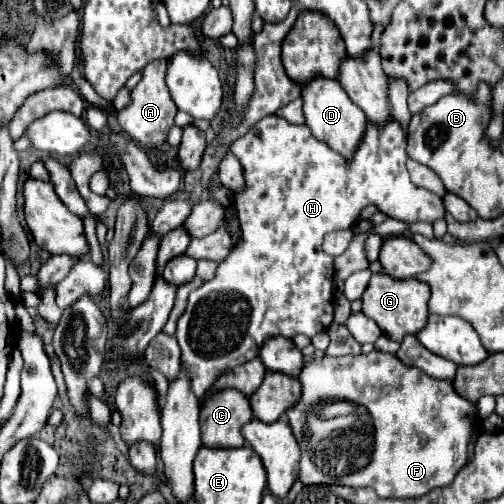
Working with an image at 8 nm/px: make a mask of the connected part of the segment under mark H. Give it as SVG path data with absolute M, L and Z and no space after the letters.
M272 114L254 124L246 136L238 138L230 146L244 170L244 188L234 192L242 238L232 248L228 258L218 266L214 278L190 292L186 310L178 318L176 326L176 340L182 350L182 368L190 376L191 390L198 398L212 388L214 380L222 372L228 372L236 364L244 364L246 360L258 356L258 350L266 338L294 338L300 332L312 338L332 324L334 258L322 252L322 238L326 232L350 228L356 224L362 208L370 204L374 204L386 216L406 222L424 220L432 224L444 216L442 198L412 184L408 176L406 136L406 130L396 118L388 118L386 124L374 124L368 120L354 158L346 160L326 142L316 140L304 124L294 126Z

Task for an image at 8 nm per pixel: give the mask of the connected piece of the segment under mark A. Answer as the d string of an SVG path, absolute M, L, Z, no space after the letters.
M154 60L142 70L142 80L136 84L136 88L130 92L130 104L118 112L118 124L122 130L126 130L132 138L156 148L166 140L166 134L170 126L174 124L174 116L178 112L176 104L170 98L170 92L164 82L166 74L166 62L164 60Z

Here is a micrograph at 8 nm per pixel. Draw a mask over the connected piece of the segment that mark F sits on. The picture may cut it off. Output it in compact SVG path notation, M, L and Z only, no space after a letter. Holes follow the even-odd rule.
M370 352L370 354L360 354L360 356L340 356L340 358L320 358L320 360L312 360L312 362L306 362L300 376L298 376L300 384L302 384L302 396L300 400L286 412L288 416L288 424L300 444L300 450L302 450L302 458L300 458L300 480L304 484L342 484L342 486L350 486L350 488L374 488L376 494L380 498L418 498L418 496L424 496L426 492L430 492L432 488L438 488L438 486L446 486L454 480L454 476L458 474L458 470L466 464L468 460L468 444L472 440L472 436L478 432L478 426L480 426L480 416L478 416L478 406L476 402L470 402L462 396L458 396L458 392L454 392L454 386L452 386L452 380L436 380L436 378L430 378L428 374L424 374L422 370L414 368L414 366L406 366L396 354L384 354L384 352ZM320 400L346 400L346 402L352 402L356 406L362 406L362 426L354 426L354 428L344 428L344 430L334 430L330 432L324 440L320 440L318 444L312 442L314 434L308 426L308 410L312 404L320 402Z

